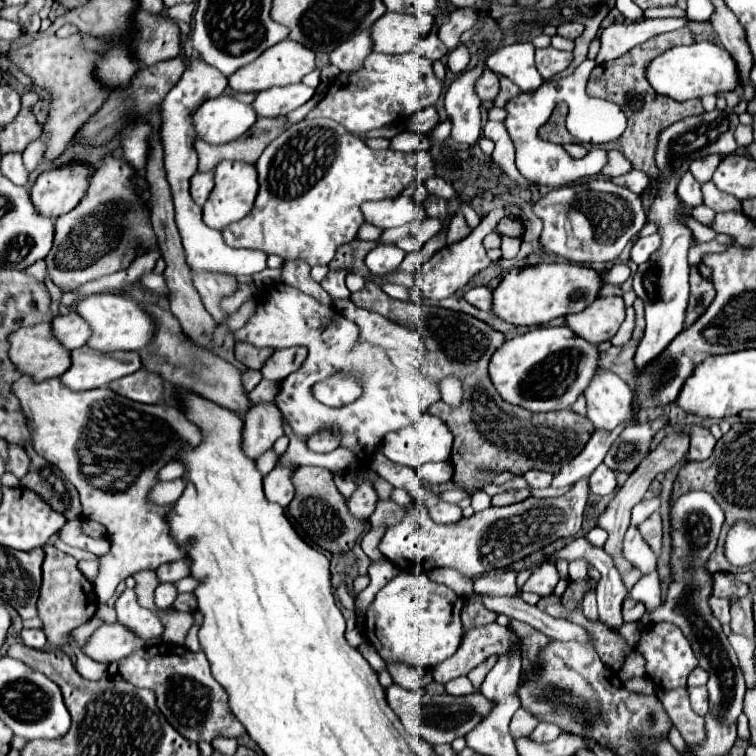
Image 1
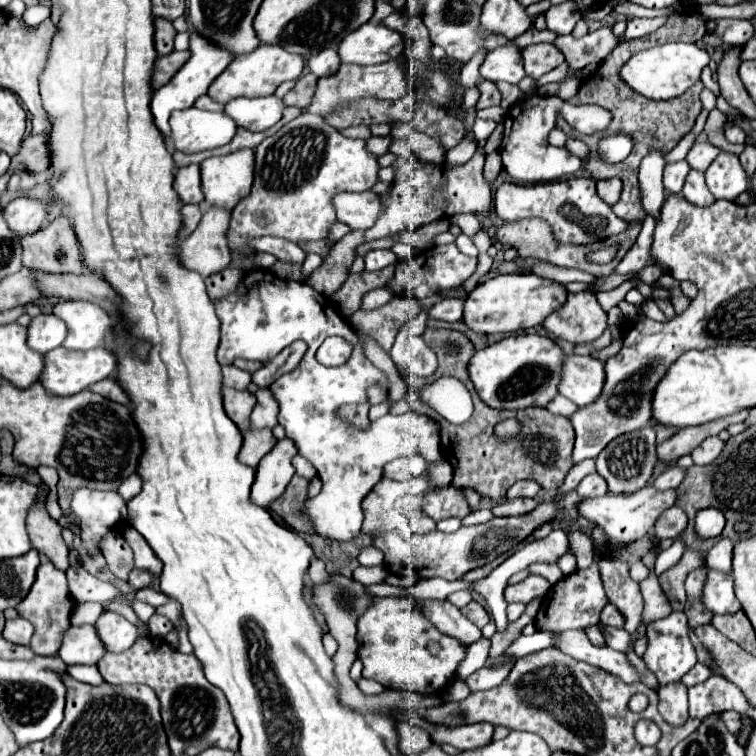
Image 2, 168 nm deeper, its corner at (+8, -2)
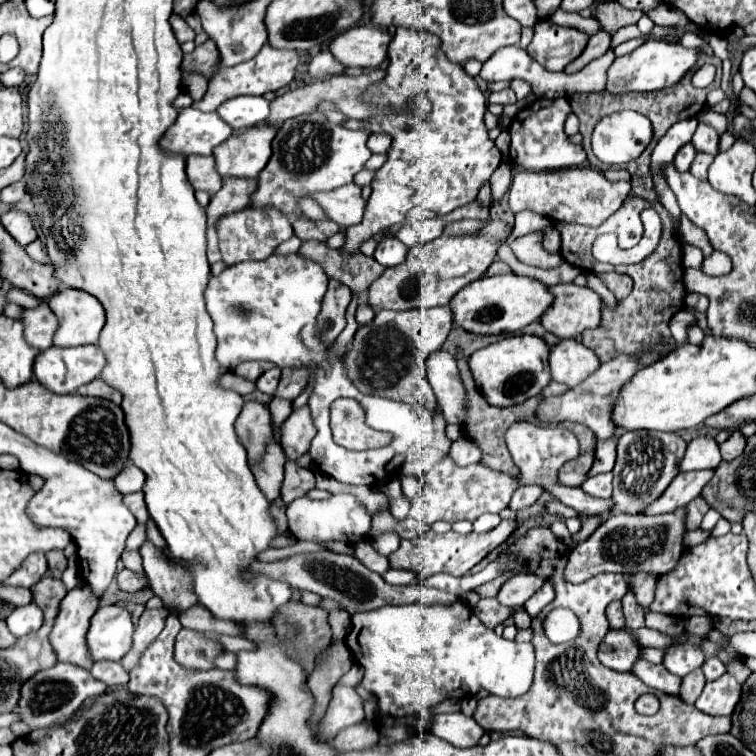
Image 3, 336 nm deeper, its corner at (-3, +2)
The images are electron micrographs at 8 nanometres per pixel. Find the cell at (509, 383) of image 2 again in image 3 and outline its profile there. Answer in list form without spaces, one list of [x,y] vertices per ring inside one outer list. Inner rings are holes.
[[[513,335],[493,345],[475,351],[469,357],[469,367],[483,397],[495,407],[519,405],[529,397],[539,395],[551,381],[549,375],[549,345],[537,335]]]

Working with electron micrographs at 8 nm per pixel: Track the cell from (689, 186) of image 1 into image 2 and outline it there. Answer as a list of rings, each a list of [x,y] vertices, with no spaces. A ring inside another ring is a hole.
[[[686,159],[668,163],[666,171],[664,171],[664,187],[666,187],[666,191],[678,195],[682,191],[682,185],[684,185],[684,179],[686,179],[688,171],[690,171],[690,165],[688,165]]]

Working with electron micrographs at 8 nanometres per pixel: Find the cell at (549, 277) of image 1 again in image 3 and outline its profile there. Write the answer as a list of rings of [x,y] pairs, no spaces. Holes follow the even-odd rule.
[[[493,275],[473,281],[463,287],[449,303],[455,325],[463,327],[475,335],[499,335],[499,333],[517,333],[533,321],[539,321],[541,315],[553,305],[553,297],[545,283],[523,277],[523,275]]]

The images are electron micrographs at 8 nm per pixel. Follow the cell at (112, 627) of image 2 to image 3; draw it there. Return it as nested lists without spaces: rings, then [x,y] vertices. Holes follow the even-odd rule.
[[[103,605],[103,607],[99,607],[97,613],[91,619],[89,641],[87,641],[93,659],[95,661],[101,661],[101,659],[121,661],[133,645],[133,631],[135,631],[135,625],[131,623],[131,615],[125,607],[121,607],[121,605]]]

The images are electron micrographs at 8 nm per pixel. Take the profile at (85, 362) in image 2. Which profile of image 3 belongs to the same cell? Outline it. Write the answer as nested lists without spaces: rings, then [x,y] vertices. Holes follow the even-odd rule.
[[[83,345],[83,347],[69,347],[69,349],[51,347],[39,353],[39,357],[35,359],[33,373],[35,373],[35,379],[49,391],[75,393],[75,389],[79,389],[81,385],[97,379],[105,365],[107,365],[107,359],[97,345]]]

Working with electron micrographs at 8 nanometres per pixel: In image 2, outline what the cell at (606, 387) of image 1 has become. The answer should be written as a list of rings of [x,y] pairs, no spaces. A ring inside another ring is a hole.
[[[568,355],[564,373],[560,375],[560,395],[574,401],[578,407],[592,403],[604,387],[604,363],[590,355]]]

